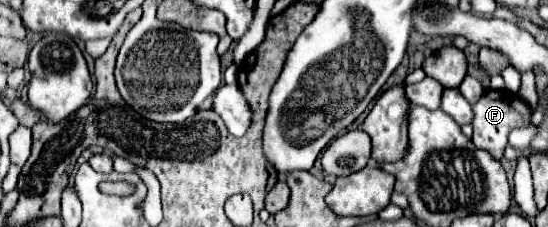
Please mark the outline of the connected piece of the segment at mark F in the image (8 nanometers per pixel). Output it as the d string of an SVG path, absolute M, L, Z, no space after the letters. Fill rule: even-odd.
M486 90L484 96L472 106L474 110L474 134L472 134L472 142L476 148L490 152L490 156L494 156L496 160L502 158L504 148L508 146L508 132L516 126L524 126L530 124L530 108L528 104L518 96L518 94L510 94L508 90L496 92L496 90Z

